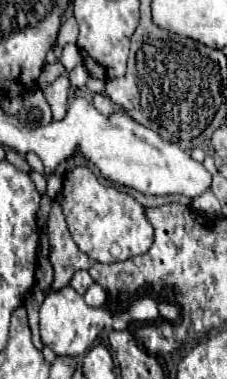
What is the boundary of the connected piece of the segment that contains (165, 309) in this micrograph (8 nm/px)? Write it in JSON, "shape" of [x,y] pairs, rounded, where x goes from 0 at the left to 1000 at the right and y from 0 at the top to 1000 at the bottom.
{"shape":[[[687,794],[696,799],[696,821],[705,821],[705,836],[731,842],[731,847],[758,847],[775,852],[793,842],[793,815],[775,799],[749,799],[749,794]]]}

